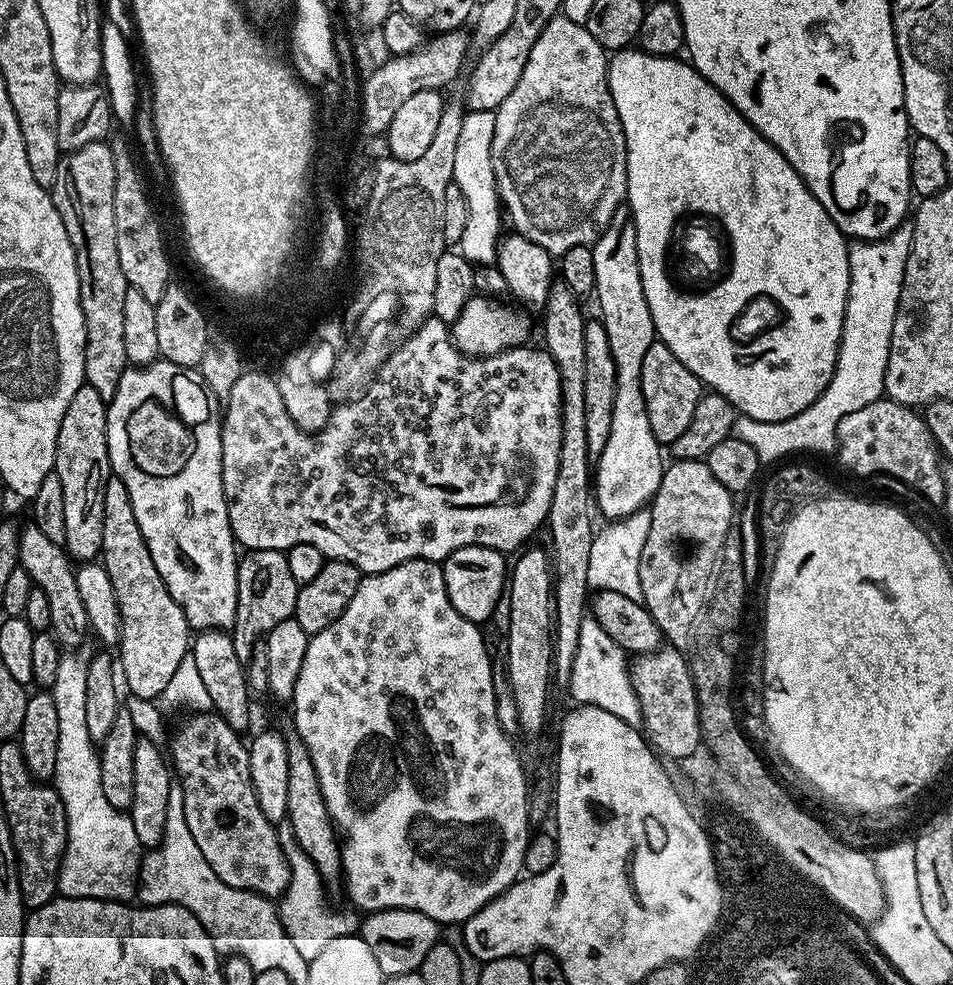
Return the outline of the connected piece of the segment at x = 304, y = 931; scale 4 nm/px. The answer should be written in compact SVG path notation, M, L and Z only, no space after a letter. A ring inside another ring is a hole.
M286 818L277 825L276 833L279 836L279 844L282 846L284 857L287 859L288 868L291 871L290 882L287 890L278 902L278 911L283 928L287 932L298 954L307 962L317 958L322 950L334 940L334 938L355 935L359 929L359 921L350 914L342 914L328 910L324 904L324 880L320 872L314 866L311 858L298 846L294 838L293 824Z

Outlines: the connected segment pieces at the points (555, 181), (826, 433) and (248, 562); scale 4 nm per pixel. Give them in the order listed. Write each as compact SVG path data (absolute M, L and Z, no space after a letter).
M557 14L538 34L518 86L510 90L510 98L495 111L492 161L500 203L506 209L507 219L512 219L516 227L513 229L542 246L553 258L574 246L595 244L628 195L626 138L608 89L609 59L609 53L594 42L587 26Z
M905 222L897 226L882 240L858 240L849 247L848 269L850 270L850 286L848 301L844 311L844 325L840 331L840 353L836 359L836 369L826 386L826 390L802 414L794 414L794 418L786 418L782 422L758 422L749 416L737 415L732 435L746 442L758 454L761 462L792 458L795 452L832 452L836 446L838 422L846 418L846 414L854 414L854 410L862 410L862 406L870 406L870 402L881 399L885 395L884 379L886 378L886 362L890 354L890 334L894 330L894 314L898 310L898 298L902 294L902 278L906 270L906 262L910 258L912 245L912 225Z
M248 550L236 565L236 623L230 629L234 654L247 662L254 654L254 646L267 637L280 622L295 617L296 599L300 585L294 582L285 553L278 550Z

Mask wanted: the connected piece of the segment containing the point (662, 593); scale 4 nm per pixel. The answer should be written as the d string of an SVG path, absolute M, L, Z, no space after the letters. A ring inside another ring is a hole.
M672 460L665 467L660 488L652 497L650 534L646 534L646 546L642 546L638 578L642 582L644 607L660 627L663 639L673 648L684 650L689 647L697 620L705 611L724 543L733 531L732 500L733 493L728 492L714 474L710 474L710 466L703 460Z

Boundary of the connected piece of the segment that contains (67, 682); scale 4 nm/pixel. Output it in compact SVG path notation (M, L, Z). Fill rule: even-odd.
M80 654L61 655L58 662L58 678L54 678L51 694L54 706L58 709L58 766L54 777L54 787L62 798L66 810L68 841L64 857L60 863L58 892L60 896L70 898L90 898L91 900L115 900L128 902L137 895L140 878L142 849L138 842L138 833L134 830L131 815L123 814L121 809L110 806L102 790L102 770L97 745L86 731L86 670L88 660Z

